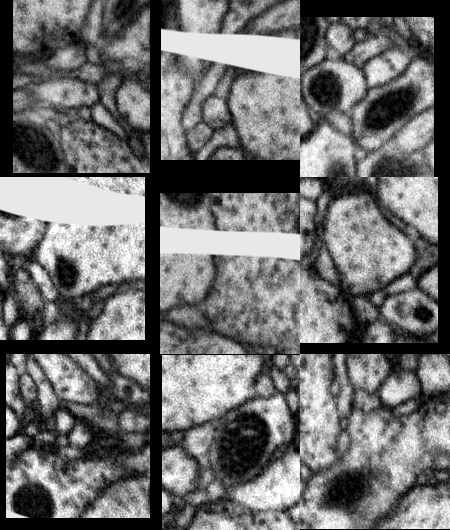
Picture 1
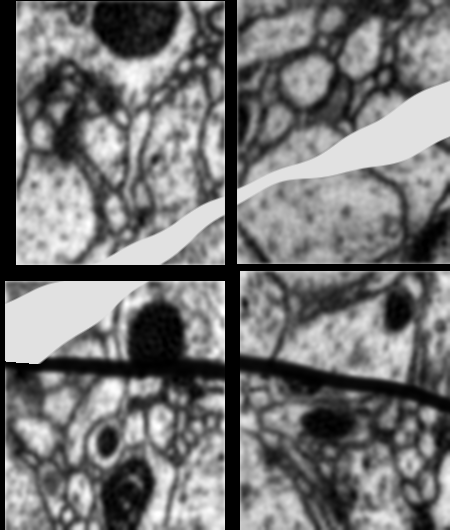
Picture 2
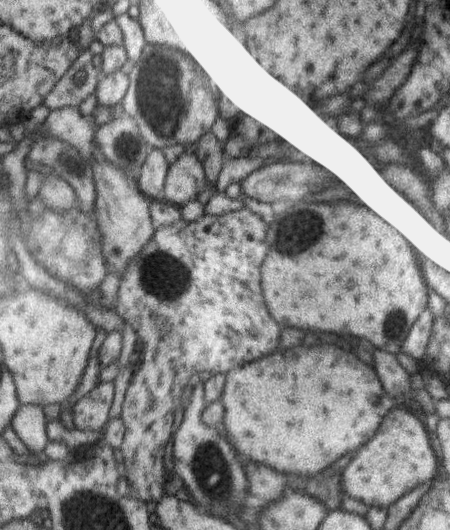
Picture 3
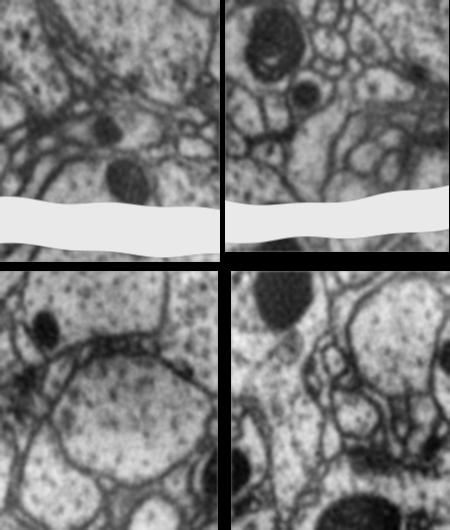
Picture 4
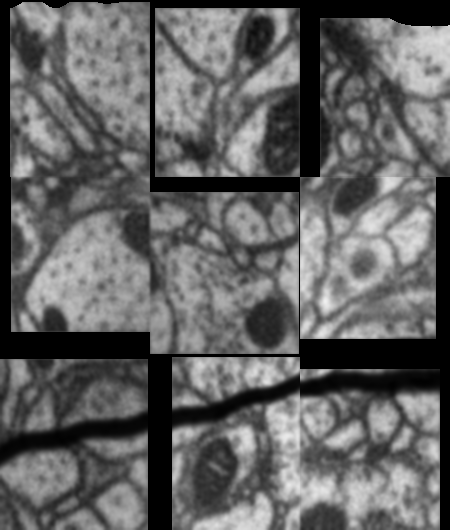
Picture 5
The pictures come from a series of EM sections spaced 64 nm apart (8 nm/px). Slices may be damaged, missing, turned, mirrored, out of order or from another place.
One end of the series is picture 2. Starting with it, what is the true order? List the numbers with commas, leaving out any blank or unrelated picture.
2, 4, 3, 5, 1

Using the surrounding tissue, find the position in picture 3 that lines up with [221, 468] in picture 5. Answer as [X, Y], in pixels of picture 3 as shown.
[210, 480]

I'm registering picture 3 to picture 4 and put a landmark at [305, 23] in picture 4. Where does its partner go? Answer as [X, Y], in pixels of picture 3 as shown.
[134, 64]

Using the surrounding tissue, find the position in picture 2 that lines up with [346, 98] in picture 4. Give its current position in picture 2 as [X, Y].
[76, 430]

